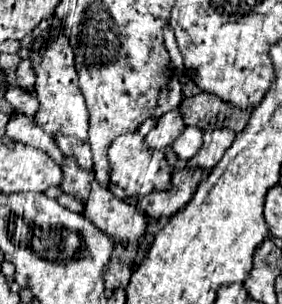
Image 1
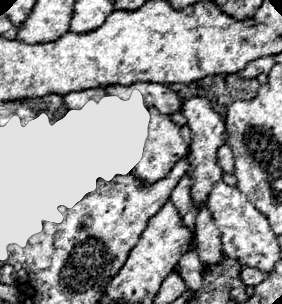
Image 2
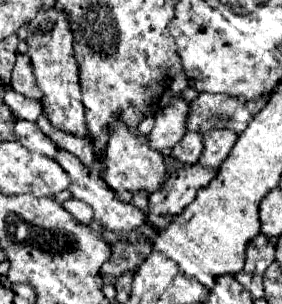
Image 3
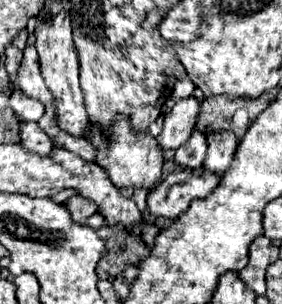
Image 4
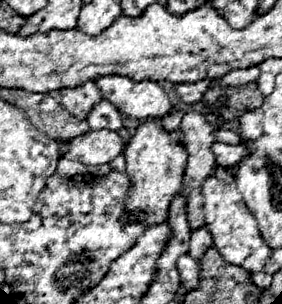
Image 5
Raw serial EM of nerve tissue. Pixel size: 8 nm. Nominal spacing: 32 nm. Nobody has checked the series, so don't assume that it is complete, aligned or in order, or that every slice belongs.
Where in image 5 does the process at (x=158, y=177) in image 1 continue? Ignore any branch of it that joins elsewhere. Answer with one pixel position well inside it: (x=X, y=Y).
(x=155, y=162)

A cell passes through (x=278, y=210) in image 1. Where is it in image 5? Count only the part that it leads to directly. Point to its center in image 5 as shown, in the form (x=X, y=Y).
(x=95, y=15)

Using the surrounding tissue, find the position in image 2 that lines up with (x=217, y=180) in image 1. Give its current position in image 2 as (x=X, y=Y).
(x=109, y=75)

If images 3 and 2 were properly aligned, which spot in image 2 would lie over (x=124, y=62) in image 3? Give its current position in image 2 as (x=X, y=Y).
(x=89, y=227)

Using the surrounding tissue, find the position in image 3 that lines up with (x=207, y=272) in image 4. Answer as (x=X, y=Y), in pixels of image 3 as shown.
(x=204, y=269)

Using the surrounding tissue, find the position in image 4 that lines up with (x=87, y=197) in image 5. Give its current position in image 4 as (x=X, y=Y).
(x=147, y=84)

